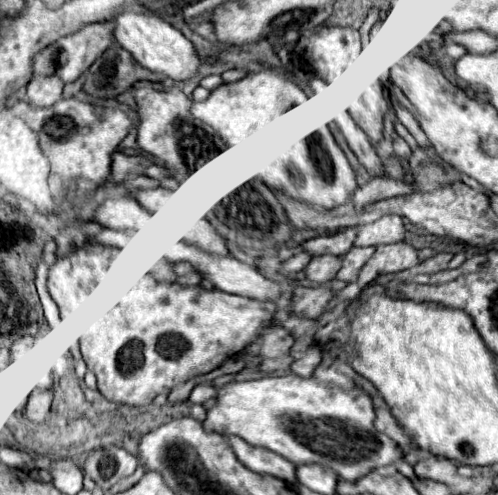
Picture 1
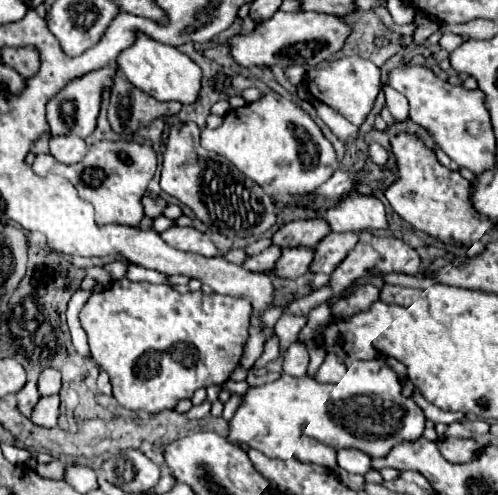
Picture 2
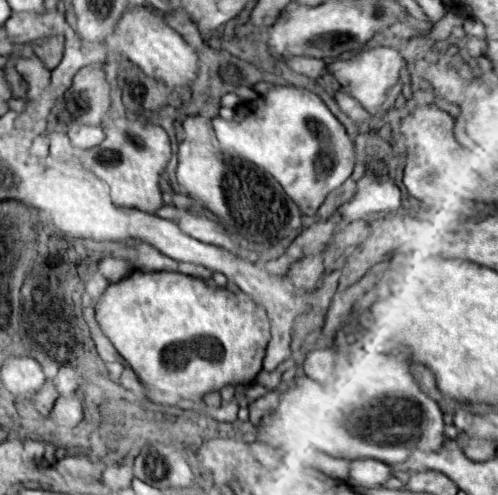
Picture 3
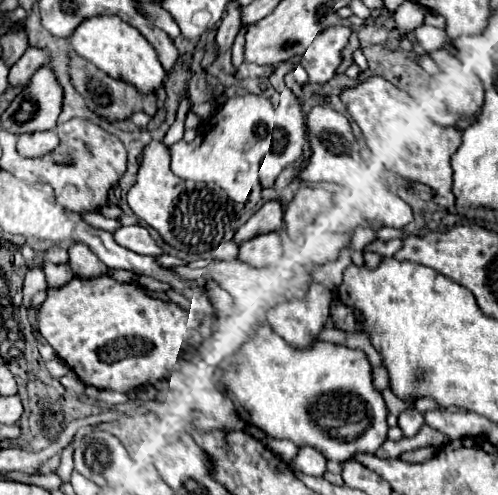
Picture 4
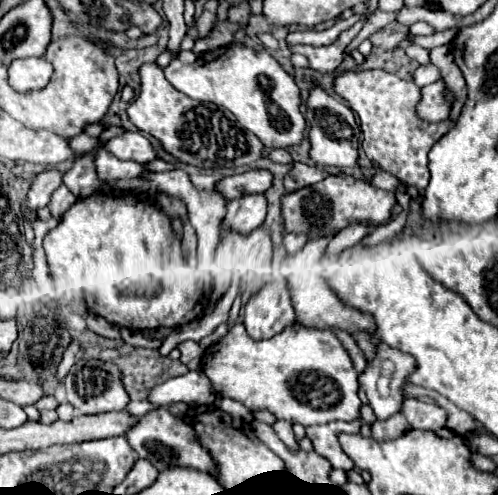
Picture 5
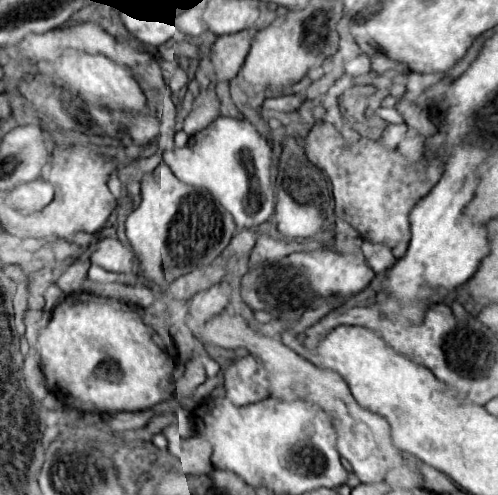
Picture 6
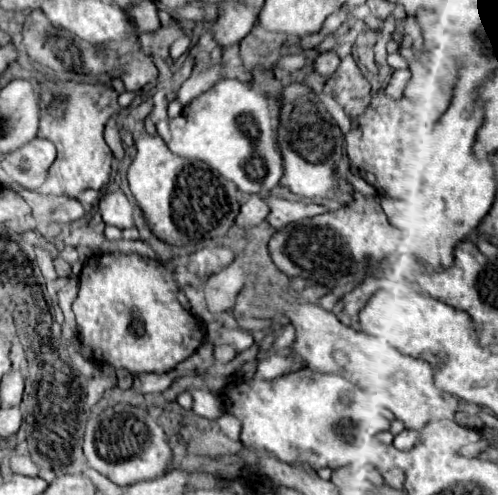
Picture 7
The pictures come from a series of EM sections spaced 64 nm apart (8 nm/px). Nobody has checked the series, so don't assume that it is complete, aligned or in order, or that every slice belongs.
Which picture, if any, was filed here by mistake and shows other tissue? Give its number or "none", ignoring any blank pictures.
none

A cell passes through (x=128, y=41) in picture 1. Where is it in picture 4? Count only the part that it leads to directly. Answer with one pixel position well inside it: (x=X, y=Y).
(x=116, y=49)

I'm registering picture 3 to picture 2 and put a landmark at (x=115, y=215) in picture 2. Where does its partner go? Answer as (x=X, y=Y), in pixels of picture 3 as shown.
(x=133, y=199)

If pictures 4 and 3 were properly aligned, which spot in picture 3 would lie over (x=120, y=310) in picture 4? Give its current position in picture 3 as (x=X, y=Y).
(x=188, y=305)

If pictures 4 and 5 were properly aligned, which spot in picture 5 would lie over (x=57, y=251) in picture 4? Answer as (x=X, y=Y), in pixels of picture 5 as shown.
(x=58, y=178)

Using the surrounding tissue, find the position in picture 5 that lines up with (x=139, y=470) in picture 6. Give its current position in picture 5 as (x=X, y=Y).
(x=152, y=377)

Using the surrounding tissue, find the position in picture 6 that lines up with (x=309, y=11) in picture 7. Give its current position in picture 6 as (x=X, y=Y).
(x=291, y=59)

